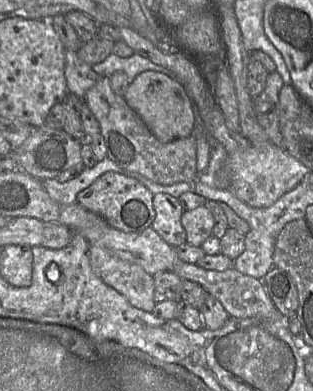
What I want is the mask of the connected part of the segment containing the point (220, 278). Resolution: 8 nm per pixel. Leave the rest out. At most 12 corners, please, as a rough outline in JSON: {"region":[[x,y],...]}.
{"region":[[179,262],[182,280],[200,284],[230,318],[279,313],[260,279],[231,267]]}

